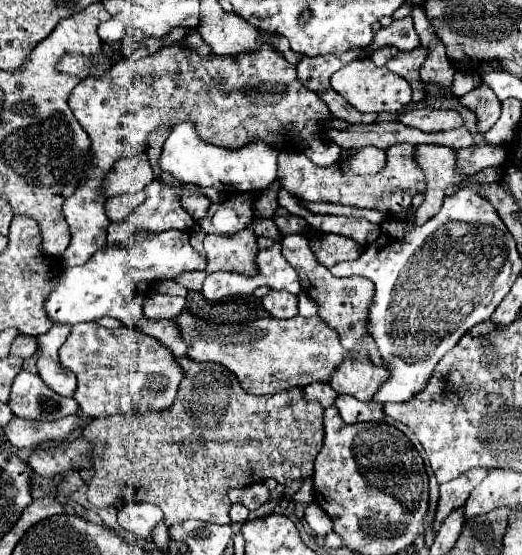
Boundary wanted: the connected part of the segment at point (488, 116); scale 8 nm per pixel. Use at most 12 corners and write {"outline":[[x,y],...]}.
{"outline":[[489,86],[473,88],[461,104],[477,114],[481,132],[499,120],[501,102]]}

